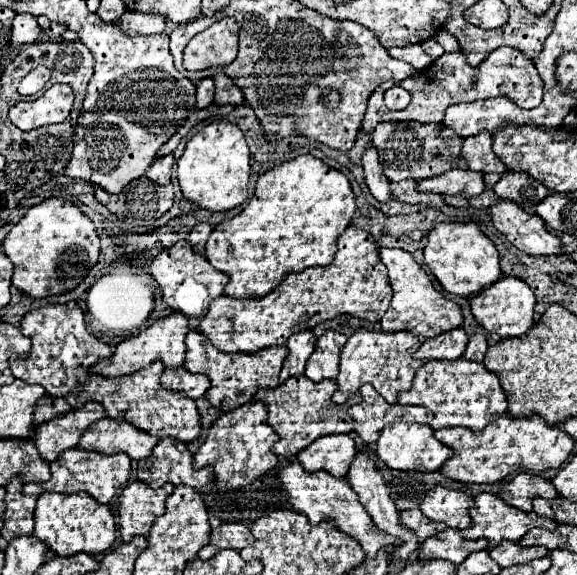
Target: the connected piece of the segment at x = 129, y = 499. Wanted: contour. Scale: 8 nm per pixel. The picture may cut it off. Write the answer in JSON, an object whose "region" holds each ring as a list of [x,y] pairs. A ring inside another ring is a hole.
{"region":[[[131,481],[119,497],[119,535],[127,543],[135,535],[147,537],[153,521],[165,513],[165,499],[173,493],[173,485],[151,489],[141,481]]]}

